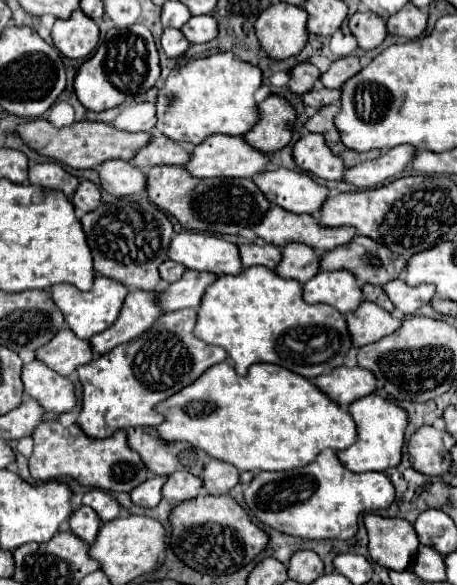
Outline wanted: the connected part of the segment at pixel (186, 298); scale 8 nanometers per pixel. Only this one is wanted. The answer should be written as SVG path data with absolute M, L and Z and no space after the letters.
M185 271L179 283L167 285L163 291L157 291L157 305L163 313L177 309L197 309L203 291L215 281L215 275L203 275L197 271Z

